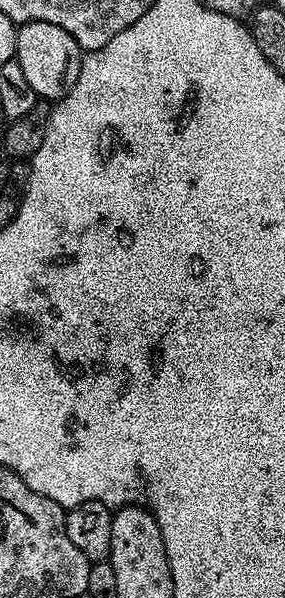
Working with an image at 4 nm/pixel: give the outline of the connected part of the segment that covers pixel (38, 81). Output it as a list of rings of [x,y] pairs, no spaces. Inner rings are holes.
[[[46,21],[21,23],[16,28],[18,33],[18,49],[16,60],[22,65],[22,73],[30,89],[41,100],[55,101],[61,99],[66,92],[78,81],[78,69],[82,69],[85,52],[80,50],[78,41],[66,33],[58,25],[50,25]]]

